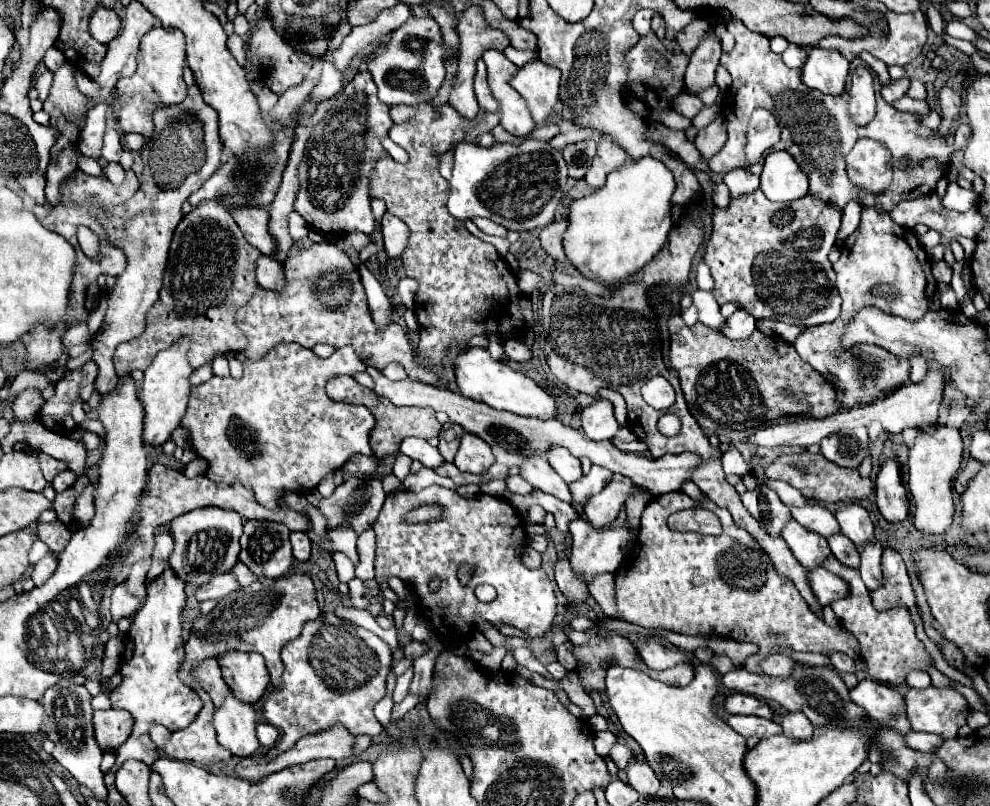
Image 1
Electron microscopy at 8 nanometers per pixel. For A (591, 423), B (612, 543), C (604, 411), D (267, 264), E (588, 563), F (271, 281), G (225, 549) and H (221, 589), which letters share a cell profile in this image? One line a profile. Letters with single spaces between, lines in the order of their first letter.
A C
B E
D F
G
H

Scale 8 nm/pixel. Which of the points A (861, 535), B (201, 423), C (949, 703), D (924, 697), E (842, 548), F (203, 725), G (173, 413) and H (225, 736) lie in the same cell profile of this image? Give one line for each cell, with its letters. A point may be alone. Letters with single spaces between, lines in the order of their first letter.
A
B
C D
E
F
G
H

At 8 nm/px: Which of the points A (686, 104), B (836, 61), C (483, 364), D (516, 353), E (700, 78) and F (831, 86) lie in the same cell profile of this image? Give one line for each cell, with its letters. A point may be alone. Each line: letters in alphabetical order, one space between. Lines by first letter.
A
B F
C
D
E

